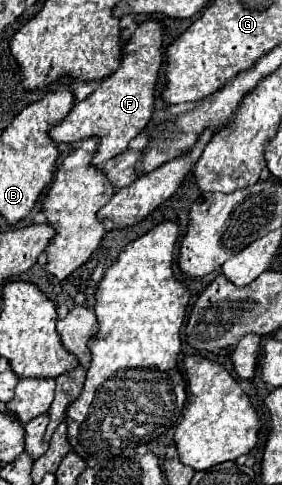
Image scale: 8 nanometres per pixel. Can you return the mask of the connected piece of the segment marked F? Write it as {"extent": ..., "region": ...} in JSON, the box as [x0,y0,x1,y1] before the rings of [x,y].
{"extent":[50,20,166,166],"region":[[[146,20],[138,26],[138,30],[128,40],[122,64],[120,68],[104,78],[104,82],[82,102],[76,102],[70,114],[50,130],[50,136],[62,144],[62,142],[76,142],[90,136],[100,136],[98,152],[94,154],[92,162],[96,166],[104,164],[108,158],[124,152],[128,148],[128,142],[146,128],[152,112],[154,112],[154,100],[156,100],[156,84],[158,84],[158,72],[162,70],[162,42],[164,42],[166,28],[158,20]]]}

